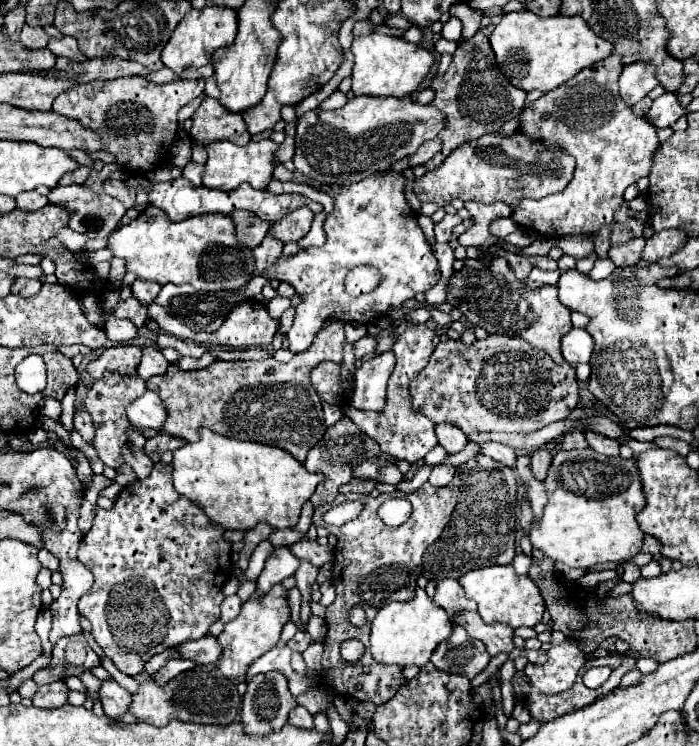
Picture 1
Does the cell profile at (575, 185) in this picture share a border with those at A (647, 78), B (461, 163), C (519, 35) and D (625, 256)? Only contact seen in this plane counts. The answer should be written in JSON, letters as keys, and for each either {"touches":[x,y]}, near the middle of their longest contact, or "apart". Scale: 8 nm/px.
{"A":{"touches":[619,91]},"B":{"touches":[553,148]},"C":{"touches":[577,73]},"D":{"touches":[621,243]}}

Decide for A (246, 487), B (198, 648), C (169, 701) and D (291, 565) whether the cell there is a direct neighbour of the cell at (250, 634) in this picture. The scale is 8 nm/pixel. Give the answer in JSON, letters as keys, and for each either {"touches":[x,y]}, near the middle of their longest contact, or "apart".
{"A":"apart","B":{"touches":[221,649]},"C":{"touches":[224,674]},"D":{"touches":[268,590]}}

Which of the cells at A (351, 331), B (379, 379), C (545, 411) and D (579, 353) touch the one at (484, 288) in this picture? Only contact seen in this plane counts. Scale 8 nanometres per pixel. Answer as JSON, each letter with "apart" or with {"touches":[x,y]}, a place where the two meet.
{"A":"apart","B":"apart","C":{"touches":[530,345]},"D":{"touches":[560,343]}}

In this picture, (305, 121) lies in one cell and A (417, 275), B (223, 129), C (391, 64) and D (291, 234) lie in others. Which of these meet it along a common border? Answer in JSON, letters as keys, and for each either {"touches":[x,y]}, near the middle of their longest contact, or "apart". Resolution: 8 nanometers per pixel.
{"A":{"touches":[365,177]},"B":"apart","C":{"touches":[384,96]},"D":"apart"}

